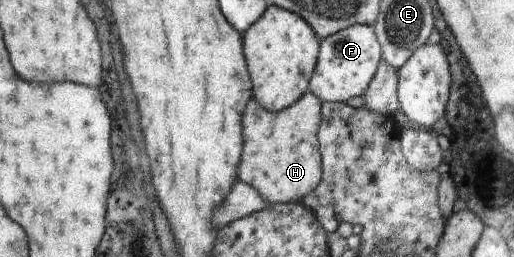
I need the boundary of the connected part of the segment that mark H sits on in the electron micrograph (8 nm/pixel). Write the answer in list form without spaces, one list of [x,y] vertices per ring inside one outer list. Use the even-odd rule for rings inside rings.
[[[311,92],[281,112],[267,111],[258,101],[251,101],[247,113],[243,113],[243,141],[247,141],[247,149],[243,149],[243,161],[239,161],[239,181],[247,181],[271,204],[301,202],[322,181],[318,141],[321,121],[321,103]]]

